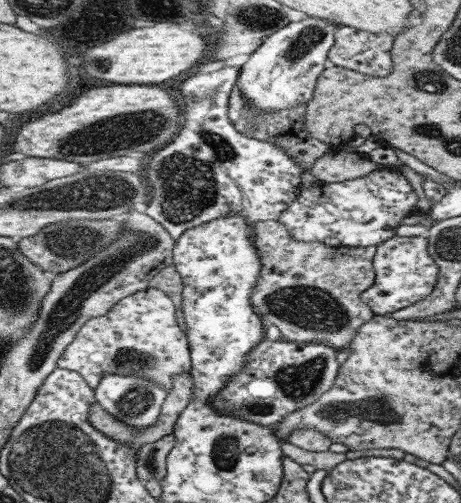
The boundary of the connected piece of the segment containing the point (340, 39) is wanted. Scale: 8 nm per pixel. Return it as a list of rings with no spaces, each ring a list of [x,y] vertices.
[[[339,26],[334,39],[334,45],[328,51],[329,64],[374,77],[392,72],[394,34],[370,33],[350,26]]]

